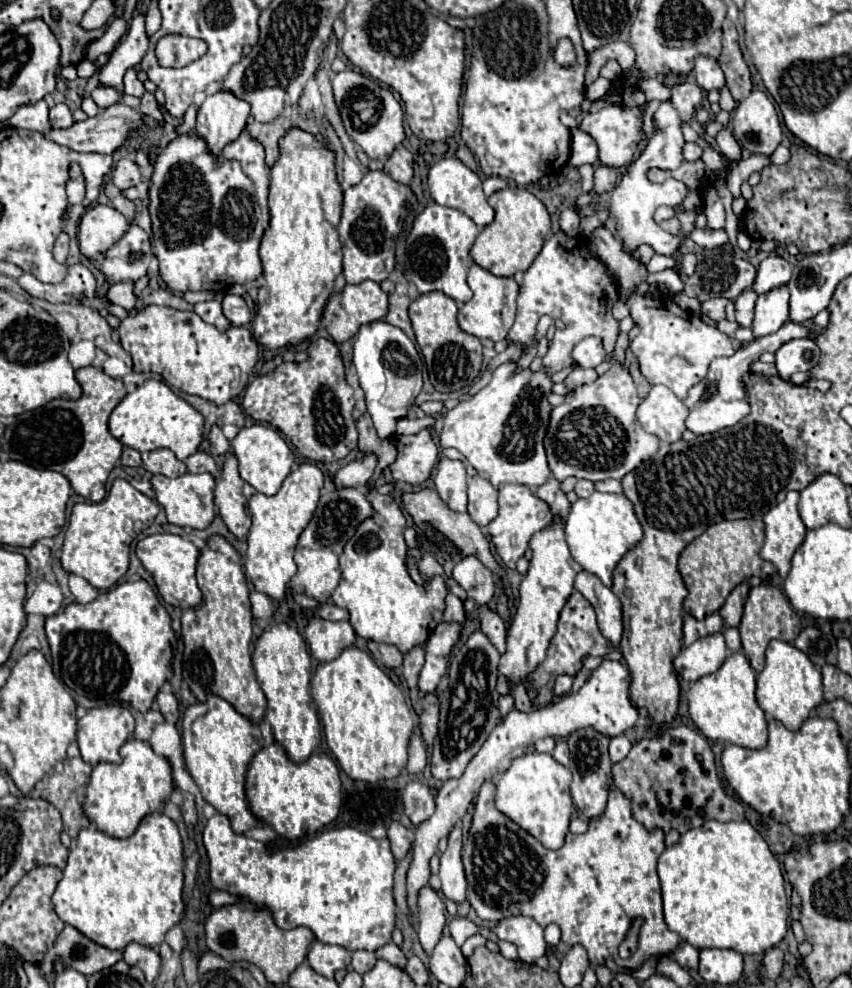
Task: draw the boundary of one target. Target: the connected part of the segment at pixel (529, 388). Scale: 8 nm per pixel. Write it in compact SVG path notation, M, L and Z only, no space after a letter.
M514 362L498 366L492 372L488 386L444 416L440 448L456 448L478 474L490 480L492 486L526 484L530 490L538 490L552 476L542 446L552 410L546 400L552 380L544 370L512 374L514 368Z

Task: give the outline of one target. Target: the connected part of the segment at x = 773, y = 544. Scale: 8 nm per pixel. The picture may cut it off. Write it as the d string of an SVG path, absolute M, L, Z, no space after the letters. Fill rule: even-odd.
M788 492L784 502L772 508L764 516L766 540L760 550L760 558L772 562L778 568L780 578L790 572L790 560L806 536L806 526L798 516L798 492Z

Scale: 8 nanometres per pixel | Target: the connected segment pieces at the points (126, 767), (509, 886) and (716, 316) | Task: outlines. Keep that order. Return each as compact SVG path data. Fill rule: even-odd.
M128 740L122 750L122 762L110 764L102 762L94 766L84 800L86 816L106 834L114 838L128 838L138 828L140 820L156 812L172 794L174 778L172 764L168 758L156 754L152 746L144 740Z
M486 780L478 790L472 826L462 850L468 900L482 920L498 922L508 916L518 916L520 912L534 918L542 928L556 922L566 944L582 944L588 950L592 968L604 964L606 956L612 956L618 966L636 968L652 954L670 954L682 942L676 932L666 928L662 916L656 862L664 850L664 834L662 830L648 832L638 824L632 818L630 800L626 796L612 788L602 816L590 820L584 834L568 834L556 854L544 856L544 846L534 836L496 810L492 804L494 792L496 786L492 780ZM634 916L644 918L638 950L630 960L622 960L618 946Z
M714 298L714 300L706 300L706 302L700 302L700 316L706 316L714 322L722 320L724 318L724 306L726 306L726 298Z

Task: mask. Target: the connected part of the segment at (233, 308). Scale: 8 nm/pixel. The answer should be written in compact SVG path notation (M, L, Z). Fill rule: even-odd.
M226 294L224 300L222 300L222 306L224 306L224 316L234 326L242 326L242 324L248 324L252 320L250 308L246 306L246 302L244 302L242 296L230 296L230 294Z

